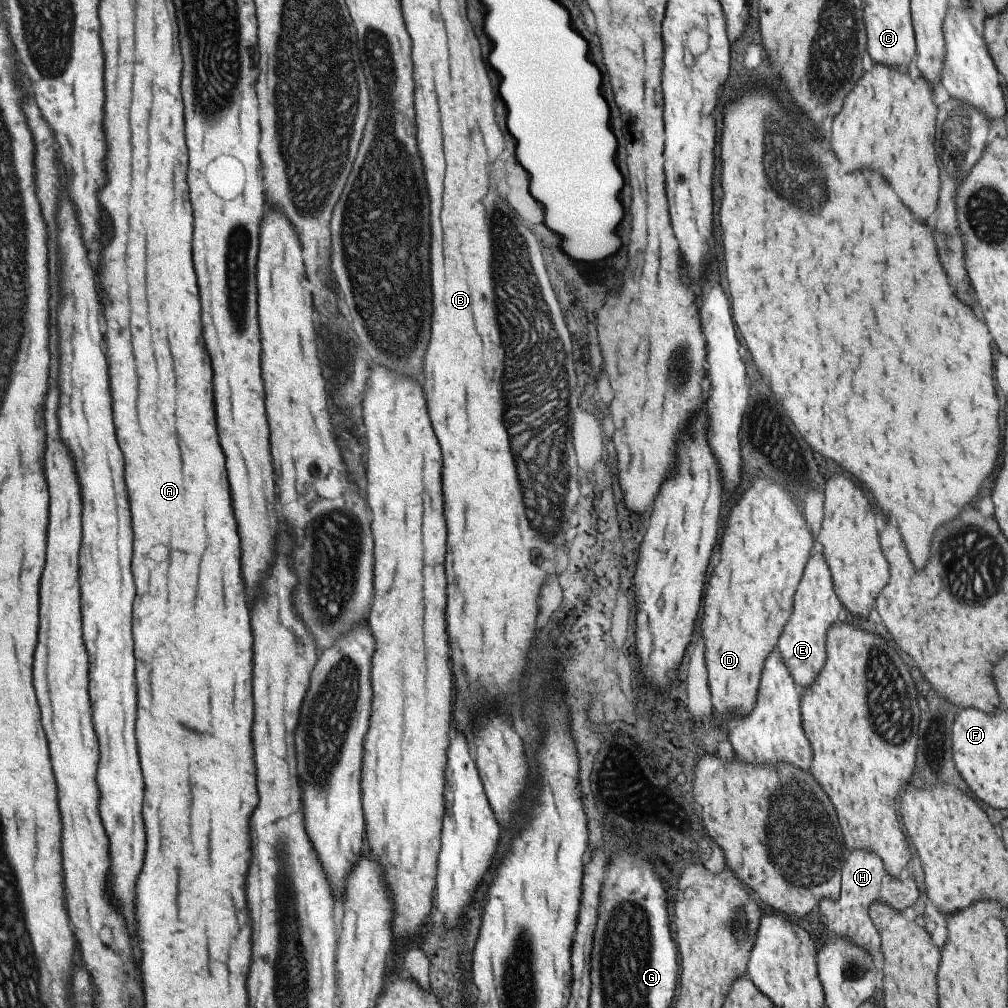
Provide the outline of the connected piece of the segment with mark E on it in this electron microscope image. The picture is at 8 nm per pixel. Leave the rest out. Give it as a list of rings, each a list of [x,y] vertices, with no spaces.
[[[819,553],[810,556],[803,569],[801,580],[793,593],[791,616],[785,622],[779,638],[777,638],[777,654],[785,664],[791,680],[795,682],[797,696],[803,696],[803,690],[815,680],[825,662],[825,636],[827,630],[837,622],[837,612],[841,603],[835,594],[830,570]]]

